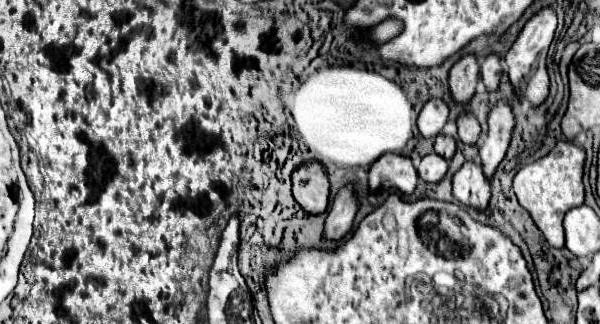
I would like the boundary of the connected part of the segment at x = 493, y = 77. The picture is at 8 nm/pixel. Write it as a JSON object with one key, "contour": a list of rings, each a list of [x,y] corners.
{"contour":[[[489,53],[483,61],[481,61],[481,79],[485,83],[485,87],[489,91],[495,91],[499,85],[503,73],[503,65],[501,65],[501,55],[499,53]]]}

